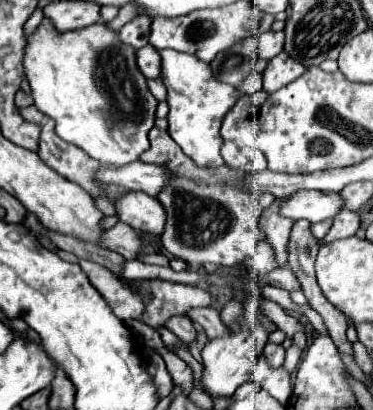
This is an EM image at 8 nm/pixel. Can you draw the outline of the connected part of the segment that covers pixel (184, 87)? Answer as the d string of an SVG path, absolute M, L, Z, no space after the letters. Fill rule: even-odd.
M172 49L160 51L162 55L162 81L168 89L168 133L180 145L180 149L200 167L220 167L224 161L220 157L222 137L220 125L224 115L238 101L240 91L232 85L214 79L208 63L202 63L194 55L178 53Z

